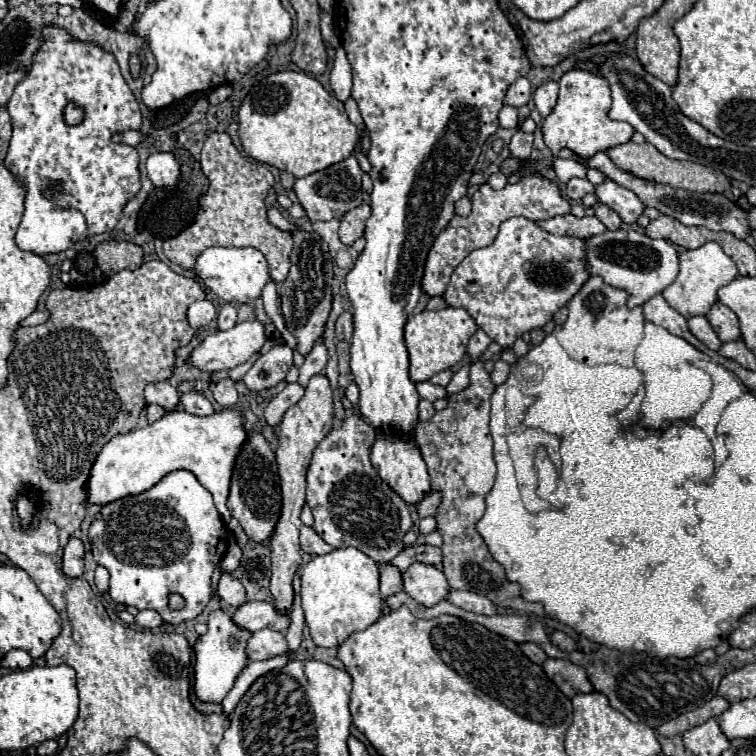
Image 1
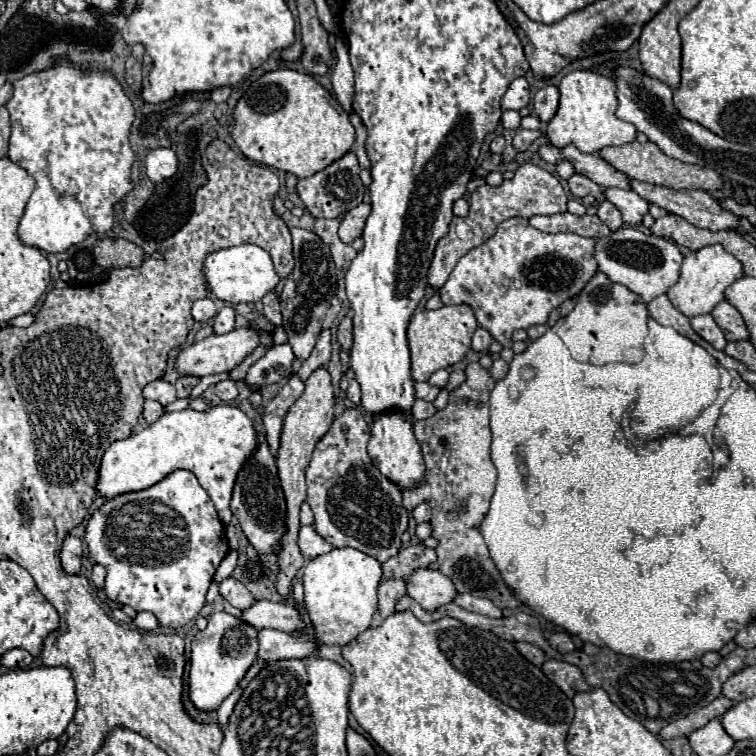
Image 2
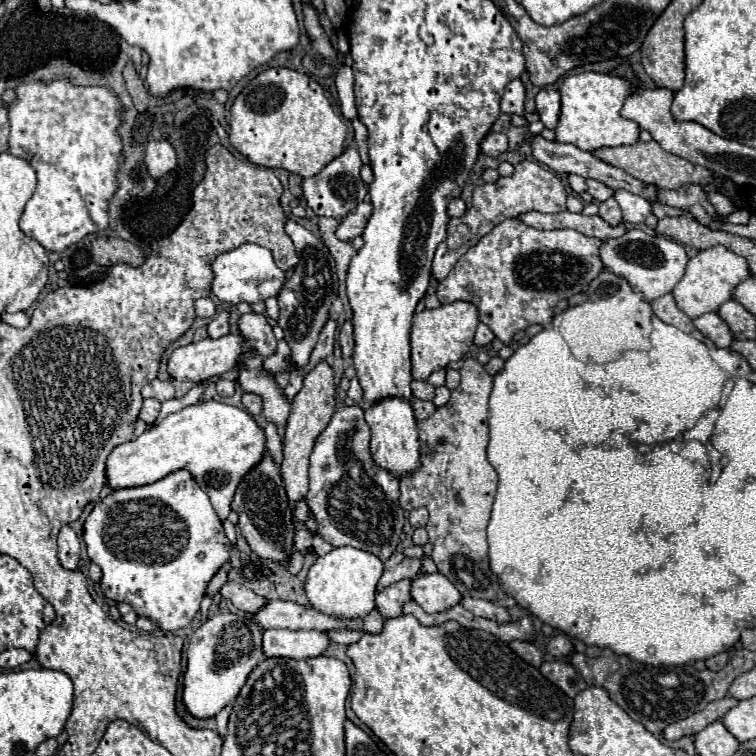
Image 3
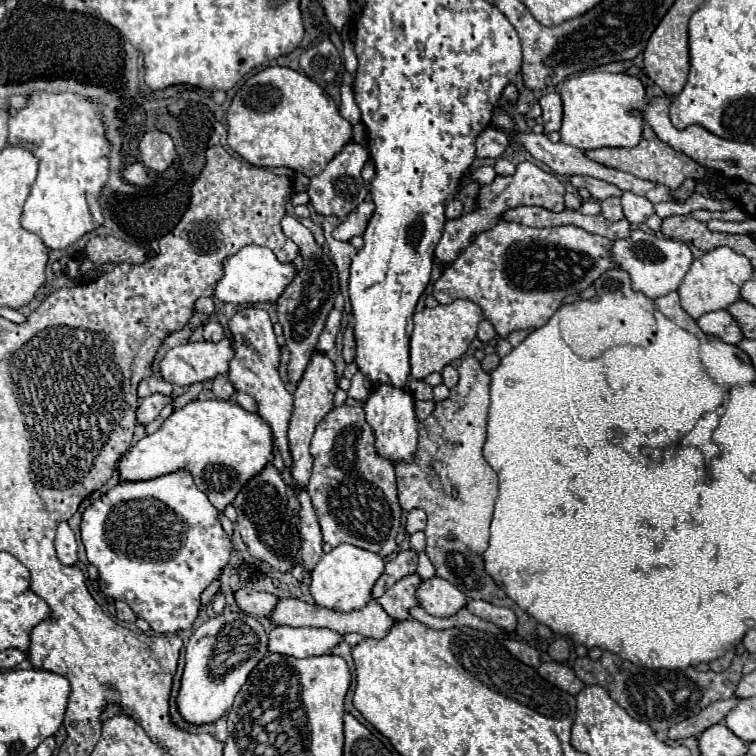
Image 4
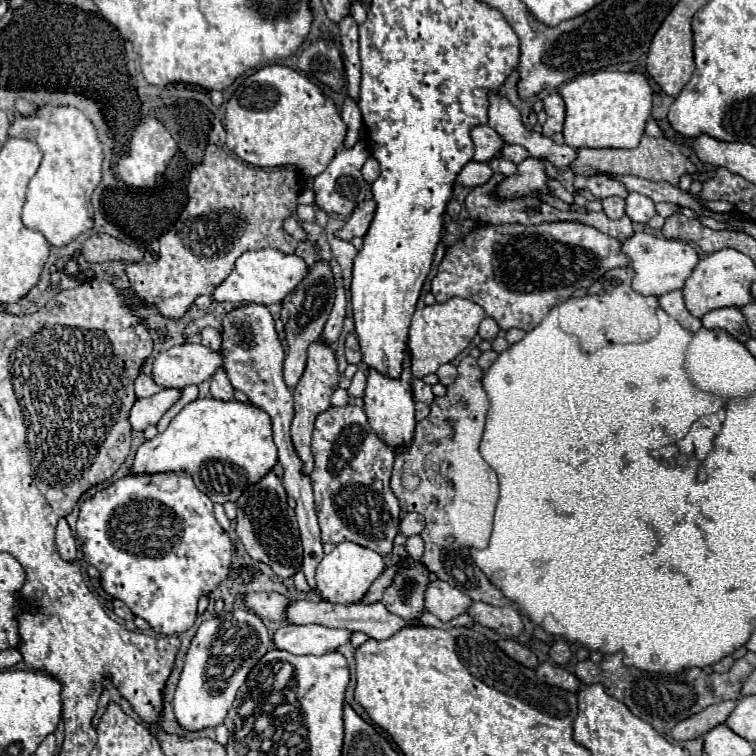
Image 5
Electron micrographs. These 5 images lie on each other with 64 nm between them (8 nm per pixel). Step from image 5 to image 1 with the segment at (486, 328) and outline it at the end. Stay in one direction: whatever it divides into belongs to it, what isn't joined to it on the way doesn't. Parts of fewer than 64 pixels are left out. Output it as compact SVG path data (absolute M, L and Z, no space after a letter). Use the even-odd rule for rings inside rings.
M478 330L478 332L470 338L466 352L468 352L468 356L472 358L472 362L478 360L478 358L484 354L484 350L490 346L490 342L492 342L492 340L490 340L482 330Z

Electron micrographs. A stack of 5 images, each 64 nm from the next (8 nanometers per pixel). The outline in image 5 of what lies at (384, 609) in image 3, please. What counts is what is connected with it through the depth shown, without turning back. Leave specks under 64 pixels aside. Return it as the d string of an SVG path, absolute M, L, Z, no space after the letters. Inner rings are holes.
M416 562L410 568L402 568L400 574L396 574L394 582L390 584L390 588L384 592L382 596L382 604L388 608L388 612L404 618L404 620L414 620L416 616L420 616L420 612L424 610L424 590L428 586L428 570L422 562Z

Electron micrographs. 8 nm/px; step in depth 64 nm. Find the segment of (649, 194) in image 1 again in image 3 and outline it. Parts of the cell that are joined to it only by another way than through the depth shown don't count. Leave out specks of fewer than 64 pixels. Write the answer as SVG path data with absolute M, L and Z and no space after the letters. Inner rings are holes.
M688 184L678 190L662 190L658 202L688 212L696 222L700 222L704 226L710 226L714 222L714 218L720 216L714 210L714 206L710 204L702 186L696 186L696 184Z

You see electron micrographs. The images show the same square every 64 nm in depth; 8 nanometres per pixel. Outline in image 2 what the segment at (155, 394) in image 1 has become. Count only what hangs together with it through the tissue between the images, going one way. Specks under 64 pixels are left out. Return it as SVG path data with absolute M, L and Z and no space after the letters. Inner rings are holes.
M154 380L154 382L144 386L144 398L146 400L156 400L162 406L168 406L176 400L176 388L166 380Z

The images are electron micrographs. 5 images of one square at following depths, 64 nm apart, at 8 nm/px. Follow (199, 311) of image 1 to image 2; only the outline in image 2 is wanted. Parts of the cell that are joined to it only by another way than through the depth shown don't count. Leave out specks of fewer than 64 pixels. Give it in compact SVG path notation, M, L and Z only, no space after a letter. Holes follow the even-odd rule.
M206 298L194 302L194 306L192 306L192 318L194 318L194 322L202 322L202 324L206 320L214 318L214 308L206 304Z

